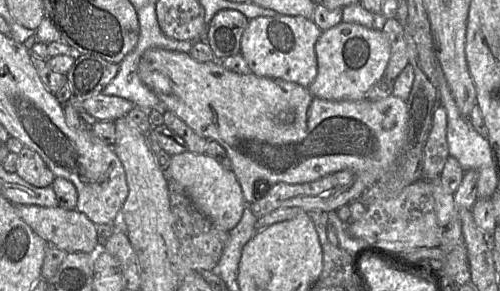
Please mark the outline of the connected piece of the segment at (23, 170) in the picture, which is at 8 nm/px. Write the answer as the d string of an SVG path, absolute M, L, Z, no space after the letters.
M26 147L19 153L16 173L24 181L38 188L51 186L55 179L40 155Z

